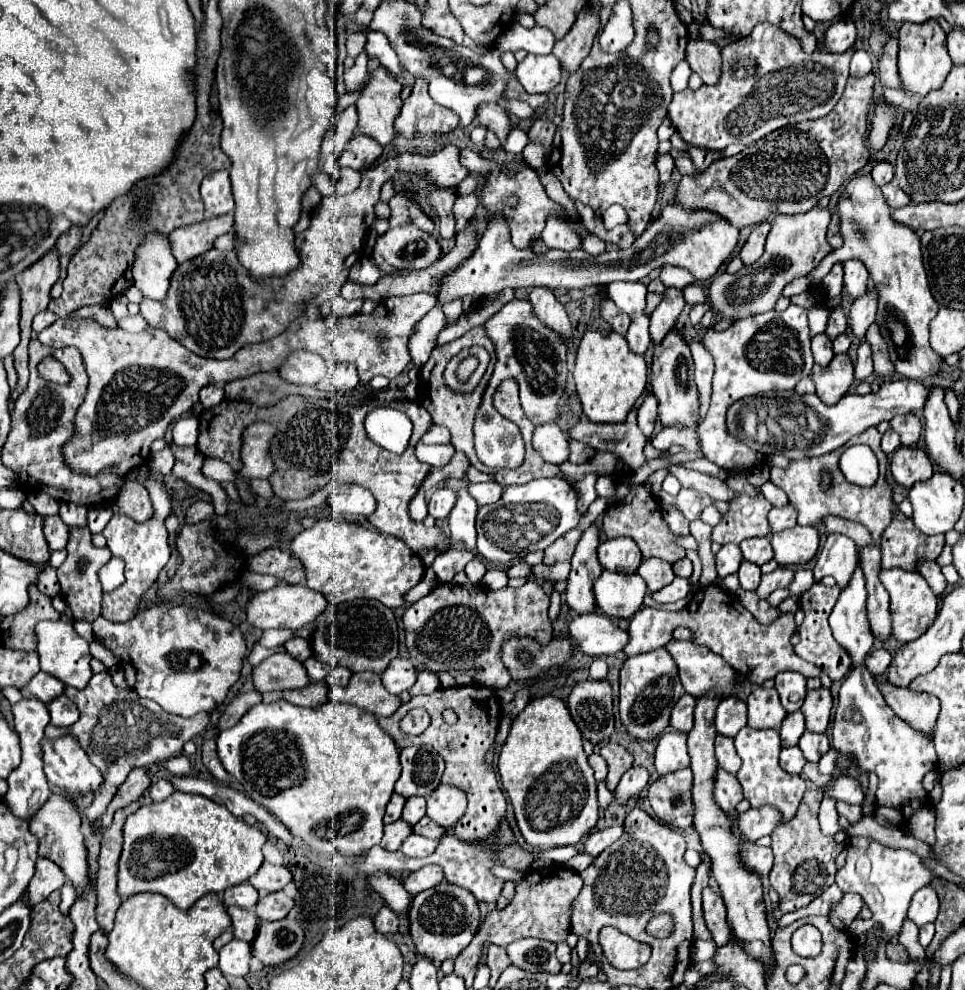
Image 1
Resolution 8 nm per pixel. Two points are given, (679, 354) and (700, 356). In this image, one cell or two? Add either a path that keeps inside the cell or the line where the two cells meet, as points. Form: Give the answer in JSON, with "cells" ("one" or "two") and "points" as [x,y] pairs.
{"cells":"two","points":[[690,344],[690,349],[694,360],[694,381],[697,385],[698,399],[700,400],[700,406],[698,409],[698,421],[696,421],[697,426]]}

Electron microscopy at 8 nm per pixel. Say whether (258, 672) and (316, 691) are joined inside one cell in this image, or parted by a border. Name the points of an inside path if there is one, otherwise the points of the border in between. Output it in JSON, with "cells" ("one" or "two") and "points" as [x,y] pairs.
{"cells":"two","points":[[265,693],[277,690],[304,688],[305,686],[307,686],[307,684],[310,684],[312,681]]}

